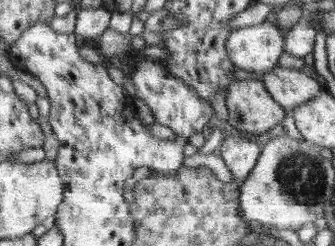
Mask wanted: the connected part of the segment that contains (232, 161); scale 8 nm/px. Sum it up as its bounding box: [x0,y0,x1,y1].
[221,136,263,181]

